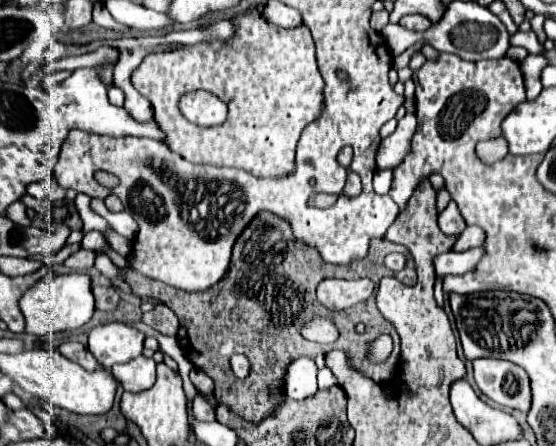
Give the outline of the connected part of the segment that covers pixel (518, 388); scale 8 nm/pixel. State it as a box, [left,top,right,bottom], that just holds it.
[472,358,530,410]

